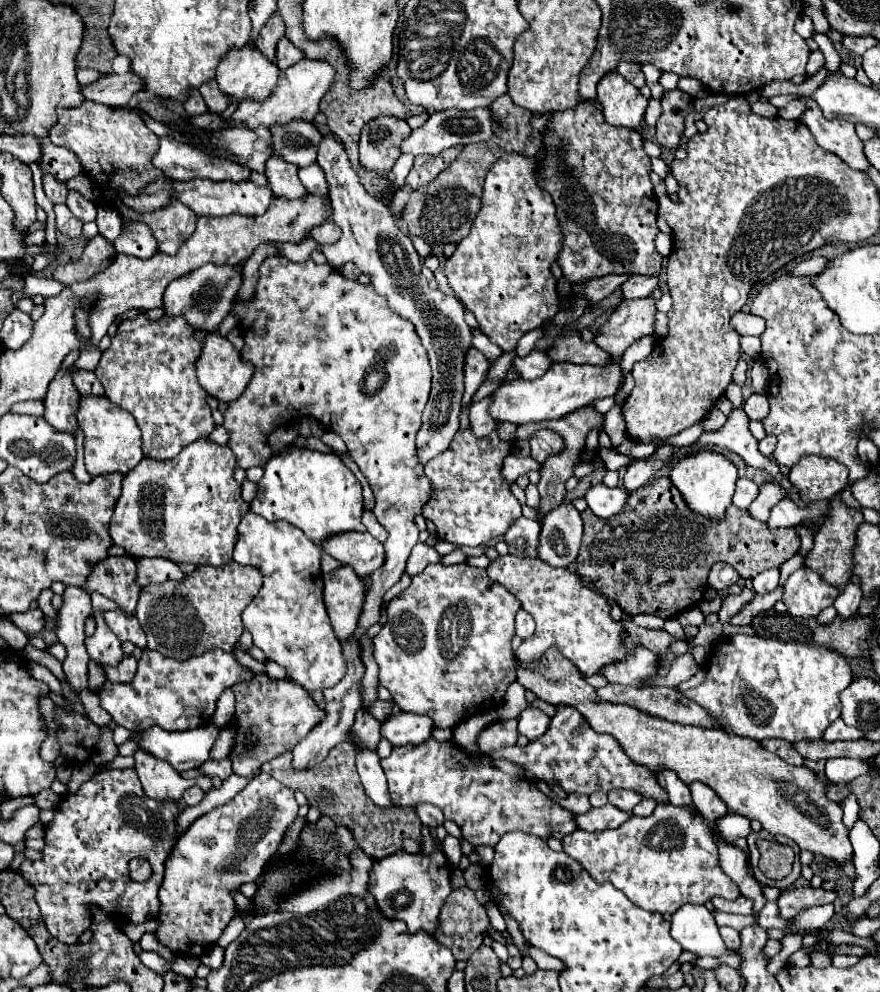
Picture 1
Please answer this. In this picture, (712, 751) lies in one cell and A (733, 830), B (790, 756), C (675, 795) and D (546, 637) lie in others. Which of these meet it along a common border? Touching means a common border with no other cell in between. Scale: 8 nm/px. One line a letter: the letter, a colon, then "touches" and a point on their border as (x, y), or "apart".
A: touches (740, 814)
B: touches (779, 756)
C: touches (674, 772)
D: touches (561, 655)

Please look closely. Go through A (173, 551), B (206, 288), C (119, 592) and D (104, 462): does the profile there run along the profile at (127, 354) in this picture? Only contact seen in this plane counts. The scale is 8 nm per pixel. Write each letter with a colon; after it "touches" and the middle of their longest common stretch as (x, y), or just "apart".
A: touches (177, 454)
B: touches (186, 322)
C: apart
D: touches (131, 417)

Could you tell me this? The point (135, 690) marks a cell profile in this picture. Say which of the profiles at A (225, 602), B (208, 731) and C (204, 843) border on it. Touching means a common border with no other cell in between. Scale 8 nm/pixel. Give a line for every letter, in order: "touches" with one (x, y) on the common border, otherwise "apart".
A: touches (187, 658)
B: touches (173, 731)
C: apart

